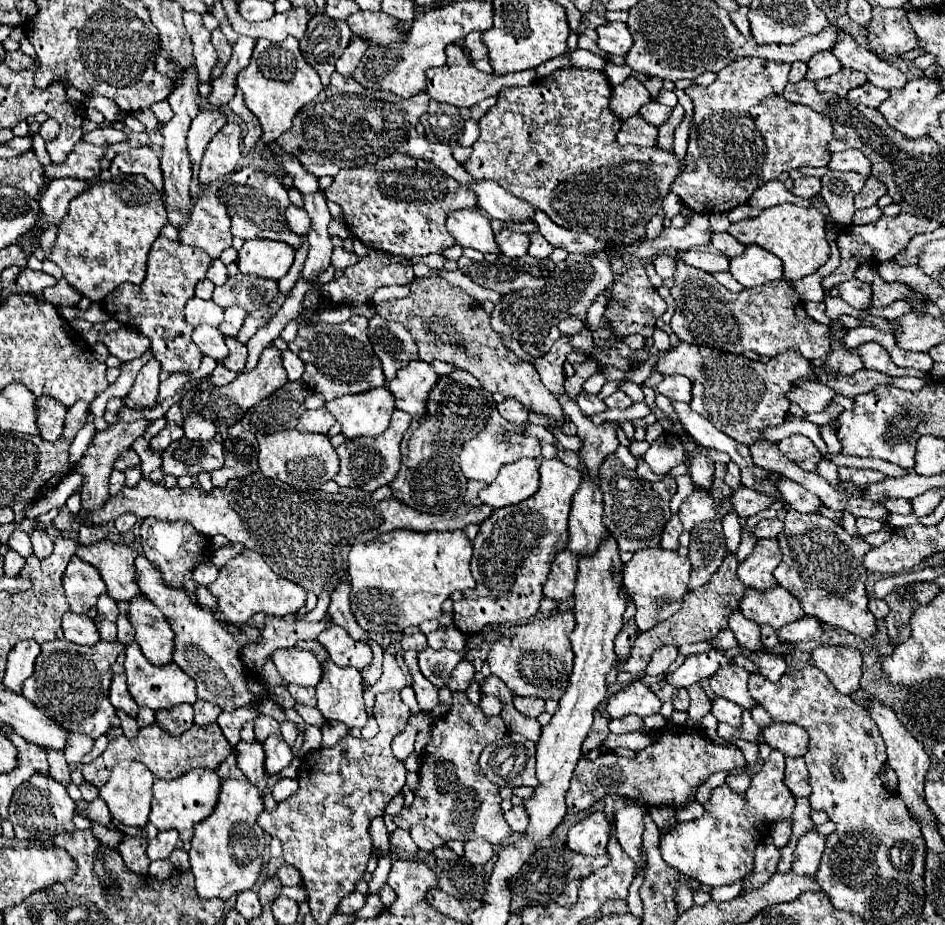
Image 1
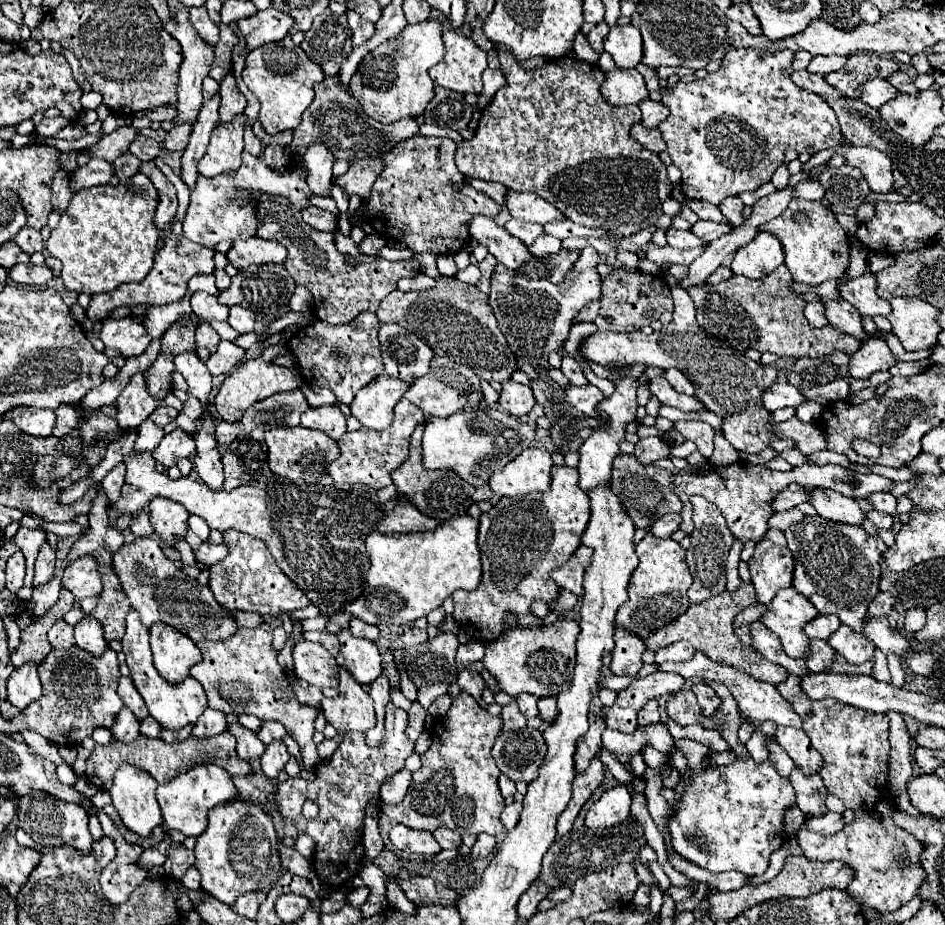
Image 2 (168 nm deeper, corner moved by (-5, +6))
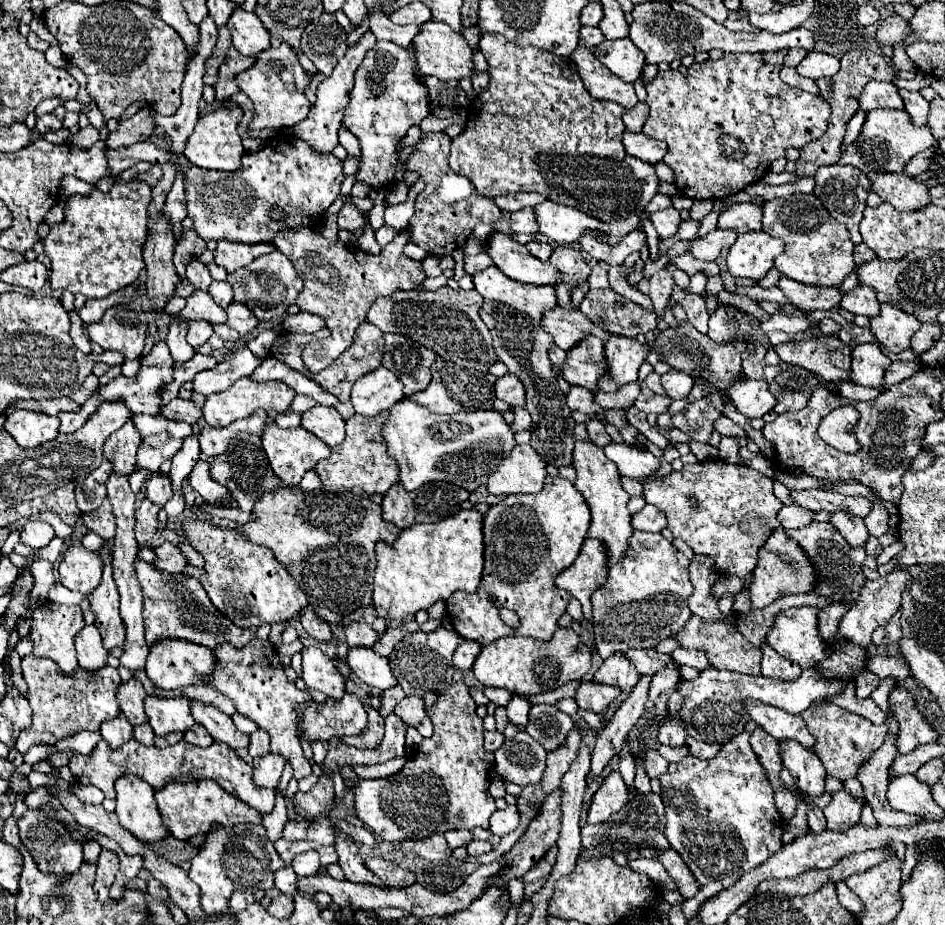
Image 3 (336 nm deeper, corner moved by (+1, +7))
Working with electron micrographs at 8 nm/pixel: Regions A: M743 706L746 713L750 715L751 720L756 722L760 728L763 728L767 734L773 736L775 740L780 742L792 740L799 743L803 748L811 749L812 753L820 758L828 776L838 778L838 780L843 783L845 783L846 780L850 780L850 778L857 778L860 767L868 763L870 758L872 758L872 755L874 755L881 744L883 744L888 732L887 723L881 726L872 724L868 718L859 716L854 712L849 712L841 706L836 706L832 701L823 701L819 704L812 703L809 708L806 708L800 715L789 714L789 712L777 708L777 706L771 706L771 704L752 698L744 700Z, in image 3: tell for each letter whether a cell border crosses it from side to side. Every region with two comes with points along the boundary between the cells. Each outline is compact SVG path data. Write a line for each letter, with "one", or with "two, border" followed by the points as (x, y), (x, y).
A: two, border (800, 715), (806, 728), (814, 738), (811, 749)

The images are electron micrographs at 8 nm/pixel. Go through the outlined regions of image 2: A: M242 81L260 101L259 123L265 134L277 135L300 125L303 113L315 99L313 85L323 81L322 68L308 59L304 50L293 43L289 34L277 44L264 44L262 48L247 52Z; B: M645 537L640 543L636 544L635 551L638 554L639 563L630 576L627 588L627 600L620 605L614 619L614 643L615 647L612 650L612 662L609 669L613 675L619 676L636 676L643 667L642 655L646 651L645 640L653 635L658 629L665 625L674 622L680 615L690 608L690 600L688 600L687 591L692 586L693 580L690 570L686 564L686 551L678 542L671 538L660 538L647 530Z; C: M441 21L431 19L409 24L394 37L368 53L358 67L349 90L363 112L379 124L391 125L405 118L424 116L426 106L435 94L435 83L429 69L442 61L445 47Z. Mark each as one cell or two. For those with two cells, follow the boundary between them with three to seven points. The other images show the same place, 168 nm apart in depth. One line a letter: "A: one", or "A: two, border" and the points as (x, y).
A: one
B: two, border (615, 629), (623, 628), (637, 635), (643, 641)
C: one

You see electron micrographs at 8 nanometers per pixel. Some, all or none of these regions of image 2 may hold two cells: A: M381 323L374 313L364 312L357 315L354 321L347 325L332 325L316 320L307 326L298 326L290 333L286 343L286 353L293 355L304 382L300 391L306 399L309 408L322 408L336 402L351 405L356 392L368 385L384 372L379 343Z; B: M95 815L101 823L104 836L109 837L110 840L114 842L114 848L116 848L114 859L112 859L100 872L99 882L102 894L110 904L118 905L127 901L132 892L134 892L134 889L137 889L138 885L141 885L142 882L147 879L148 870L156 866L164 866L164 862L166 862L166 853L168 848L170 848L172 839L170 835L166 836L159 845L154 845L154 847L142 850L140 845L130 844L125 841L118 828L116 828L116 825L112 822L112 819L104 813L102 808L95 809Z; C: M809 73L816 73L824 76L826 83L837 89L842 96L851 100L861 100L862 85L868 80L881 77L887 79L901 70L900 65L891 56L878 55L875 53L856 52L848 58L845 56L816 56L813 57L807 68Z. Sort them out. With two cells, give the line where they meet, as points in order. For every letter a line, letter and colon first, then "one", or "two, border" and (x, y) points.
A: two, border (304, 381), (327, 388), (337, 400)
B: two, border (142, 850), (136, 864), (147, 870)
C: two, border (847, 58), (845, 65), (841, 69), (824, 76)

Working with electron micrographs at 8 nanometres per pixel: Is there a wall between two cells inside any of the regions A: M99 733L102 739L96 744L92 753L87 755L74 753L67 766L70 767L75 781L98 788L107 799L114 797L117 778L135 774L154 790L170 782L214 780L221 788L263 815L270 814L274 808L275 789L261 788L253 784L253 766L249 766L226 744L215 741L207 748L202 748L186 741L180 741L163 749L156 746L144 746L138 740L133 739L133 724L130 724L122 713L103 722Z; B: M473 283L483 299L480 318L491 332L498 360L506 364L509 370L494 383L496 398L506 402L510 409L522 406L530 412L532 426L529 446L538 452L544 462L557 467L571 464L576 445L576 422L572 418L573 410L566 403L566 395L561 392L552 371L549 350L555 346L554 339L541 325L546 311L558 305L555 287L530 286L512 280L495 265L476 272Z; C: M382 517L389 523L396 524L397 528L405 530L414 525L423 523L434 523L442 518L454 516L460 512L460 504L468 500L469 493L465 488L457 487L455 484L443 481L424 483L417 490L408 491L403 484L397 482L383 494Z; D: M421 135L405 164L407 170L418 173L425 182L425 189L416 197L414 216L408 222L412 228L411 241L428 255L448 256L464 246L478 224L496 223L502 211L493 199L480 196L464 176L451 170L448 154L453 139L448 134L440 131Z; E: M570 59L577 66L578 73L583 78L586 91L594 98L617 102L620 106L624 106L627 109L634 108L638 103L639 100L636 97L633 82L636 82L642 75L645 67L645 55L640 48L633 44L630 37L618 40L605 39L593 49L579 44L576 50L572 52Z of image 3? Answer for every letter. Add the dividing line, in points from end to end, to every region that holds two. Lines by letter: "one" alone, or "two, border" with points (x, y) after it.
A: two, border (102, 739), (112, 747), (118, 747), (132, 739)
B: two, border (509, 373), (512, 373), (521, 381), (524, 388), (525, 406)
C: one
D: one
E: two, border (593, 49), (592, 53), (610, 71), (621, 79), (632, 83)

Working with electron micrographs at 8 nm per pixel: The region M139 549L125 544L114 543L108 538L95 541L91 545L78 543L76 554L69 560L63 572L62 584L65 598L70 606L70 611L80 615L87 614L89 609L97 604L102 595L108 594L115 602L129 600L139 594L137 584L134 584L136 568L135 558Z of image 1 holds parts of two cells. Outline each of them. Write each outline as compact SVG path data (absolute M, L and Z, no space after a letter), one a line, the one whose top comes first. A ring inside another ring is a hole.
M108 538L95 541L91 545L78 543L76 554L100 571L107 586L108 595L115 602L129 600L139 594L137 584L134 584L136 568L135 558L139 549L125 544L114 543Z
M74 554L63 572L62 584L70 611L87 614L102 595L108 594L107 586L95 566Z

